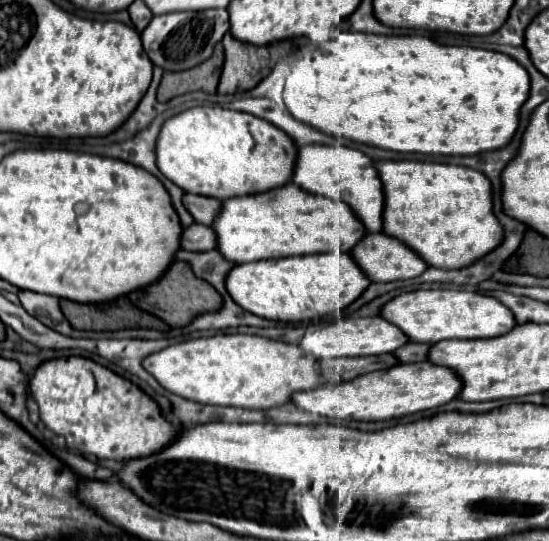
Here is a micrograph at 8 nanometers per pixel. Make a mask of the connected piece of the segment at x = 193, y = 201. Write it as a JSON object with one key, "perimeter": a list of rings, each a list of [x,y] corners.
{"perimeter":[[[183,194],[183,206],[191,212],[195,222],[211,226],[215,214],[219,212],[221,202],[217,198],[207,198],[199,194]]]}

